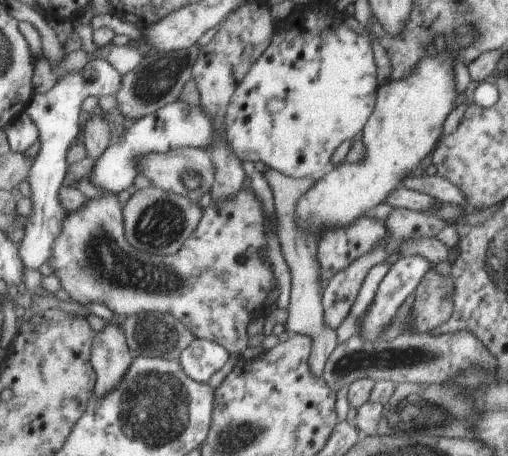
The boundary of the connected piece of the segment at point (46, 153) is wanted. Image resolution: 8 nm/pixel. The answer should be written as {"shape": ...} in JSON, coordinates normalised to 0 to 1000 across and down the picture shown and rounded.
{"shape":[[[207,127],[173,134],[154,160],[128,164],[108,189],[87,206],[71,206],[53,246],[79,285],[79,331],[53,390],[61,408],[65,461],[51,491],[51,515],[35,537],[41,566],[53,590],[73,590],[96,579],[104,566],[106,535],[126,498],[132,461],[118,441],[116,425],[128,377],[132,377],[132,333],[159,289],[165,259],[163,219],[171,211],[230,208],[238,197],[240,164]]]}

